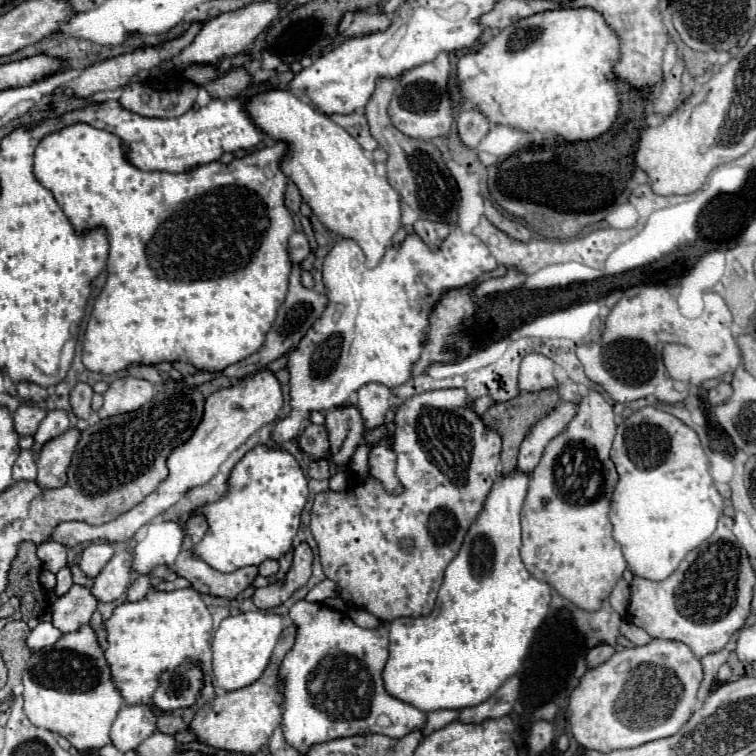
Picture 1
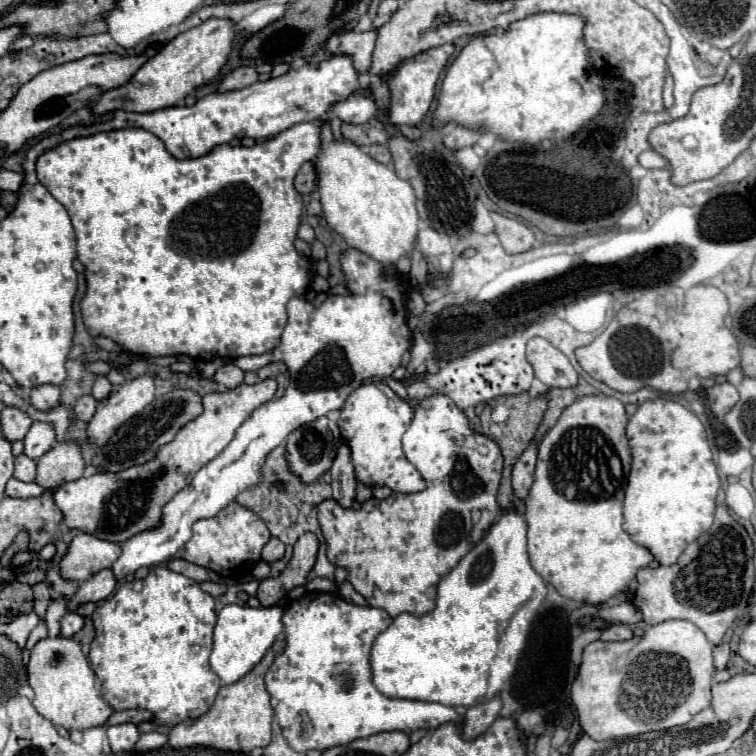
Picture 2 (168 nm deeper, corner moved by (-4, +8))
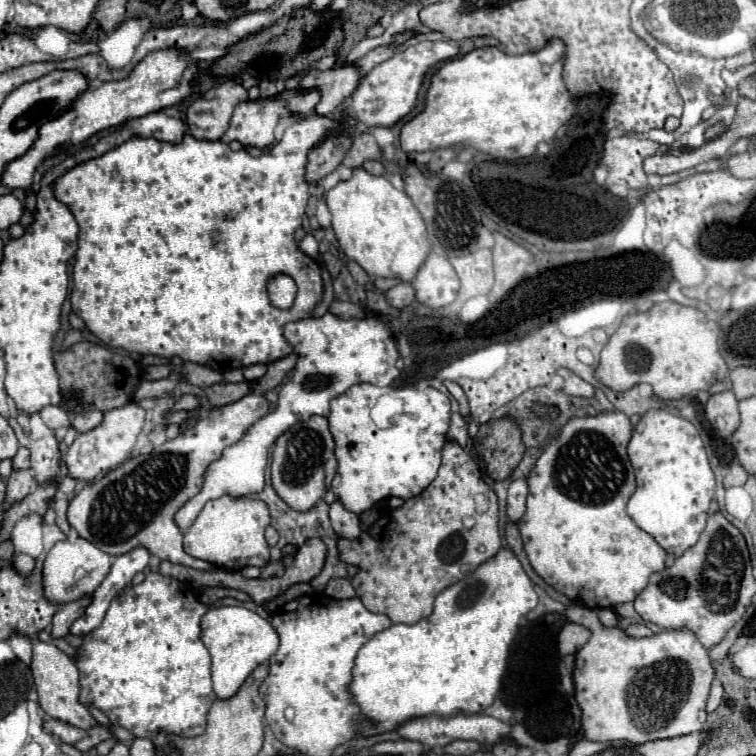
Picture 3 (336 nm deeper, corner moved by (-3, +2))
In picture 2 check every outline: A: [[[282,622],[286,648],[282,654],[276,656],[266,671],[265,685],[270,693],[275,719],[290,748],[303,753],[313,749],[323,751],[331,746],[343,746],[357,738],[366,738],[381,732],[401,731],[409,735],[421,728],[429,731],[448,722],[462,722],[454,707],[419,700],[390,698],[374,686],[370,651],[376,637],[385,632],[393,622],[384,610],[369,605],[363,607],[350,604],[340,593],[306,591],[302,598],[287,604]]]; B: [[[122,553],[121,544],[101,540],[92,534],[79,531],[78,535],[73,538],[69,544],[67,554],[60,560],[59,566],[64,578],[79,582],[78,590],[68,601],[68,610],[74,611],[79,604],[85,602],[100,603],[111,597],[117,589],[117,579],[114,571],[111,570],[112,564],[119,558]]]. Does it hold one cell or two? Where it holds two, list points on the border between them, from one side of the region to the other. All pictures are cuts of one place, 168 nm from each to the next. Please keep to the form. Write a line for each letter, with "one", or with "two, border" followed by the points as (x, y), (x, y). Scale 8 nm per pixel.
A: one
B: two, border (110, 568), (104, 567), (79, 583)

